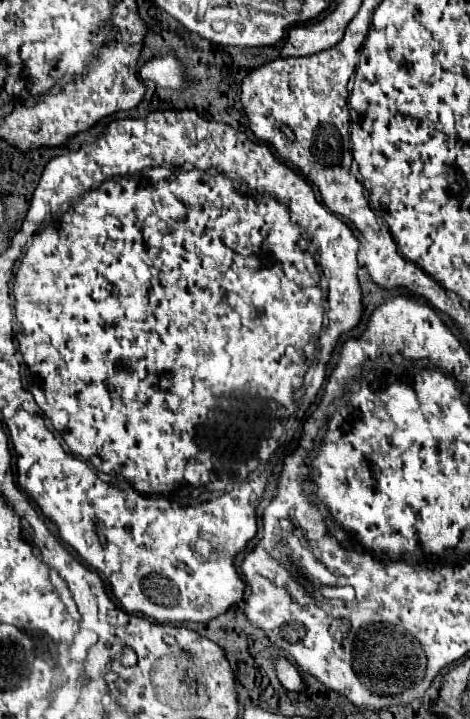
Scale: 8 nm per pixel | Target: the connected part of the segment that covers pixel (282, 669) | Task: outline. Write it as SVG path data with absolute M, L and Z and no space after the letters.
M276 658L276 670L278 670L278 676L280 676L280 683L286 686L288 690L304 690L304 682L300 678L300 673L295 666L292 666L288 660L284 658Z

